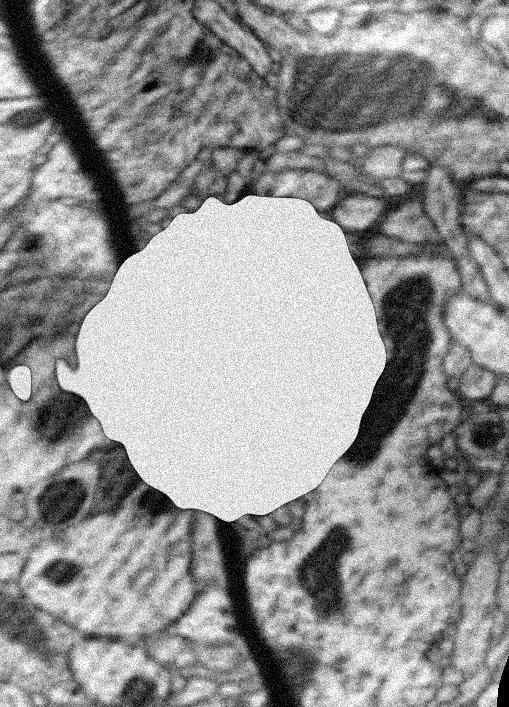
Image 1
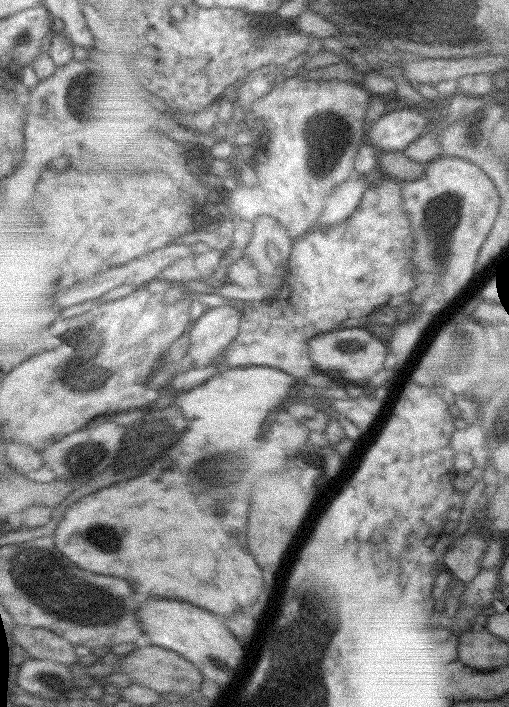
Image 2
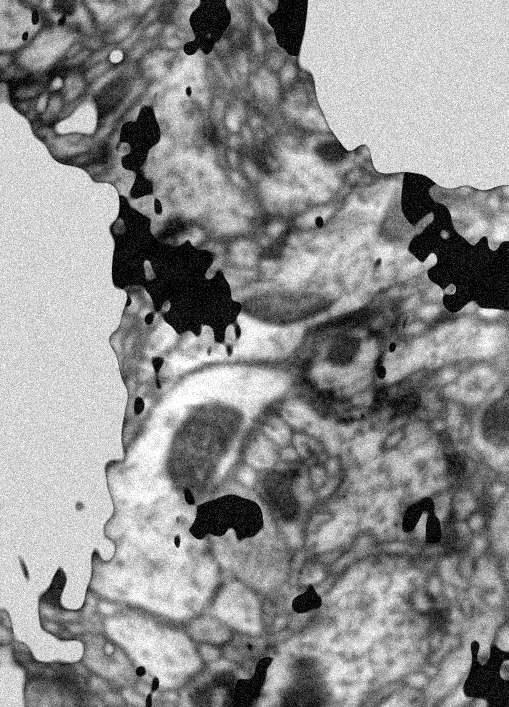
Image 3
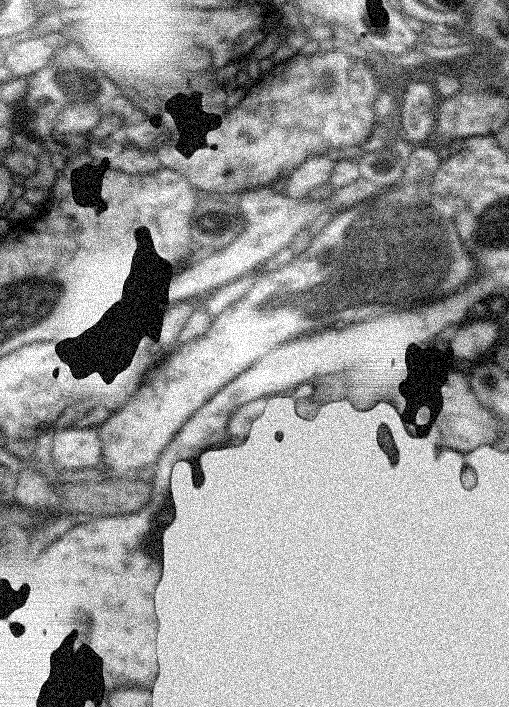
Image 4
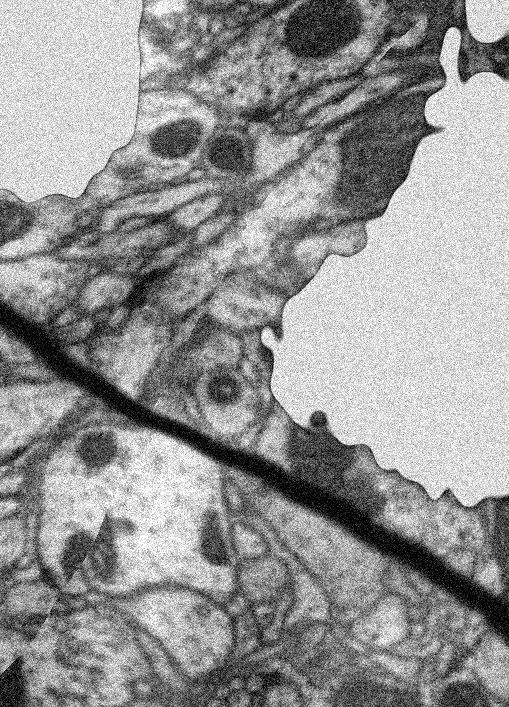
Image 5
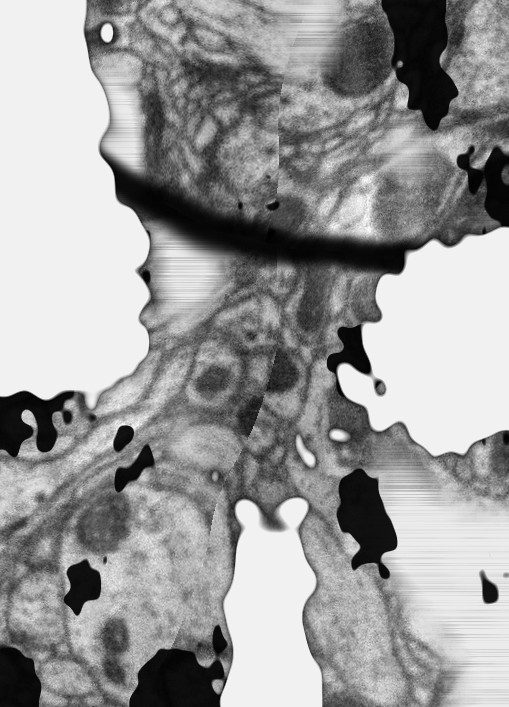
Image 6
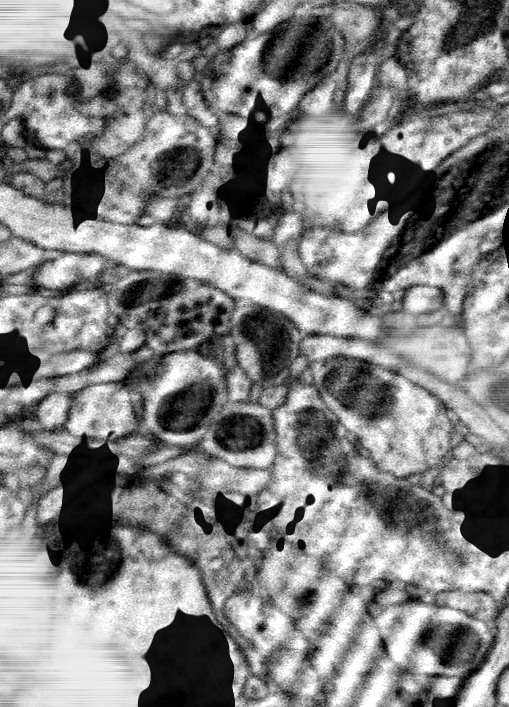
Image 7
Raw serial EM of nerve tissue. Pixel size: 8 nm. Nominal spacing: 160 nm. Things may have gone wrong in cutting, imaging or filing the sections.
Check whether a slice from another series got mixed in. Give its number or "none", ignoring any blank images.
none

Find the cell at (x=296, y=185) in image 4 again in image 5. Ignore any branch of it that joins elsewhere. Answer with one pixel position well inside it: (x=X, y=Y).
(x=330, y=92)

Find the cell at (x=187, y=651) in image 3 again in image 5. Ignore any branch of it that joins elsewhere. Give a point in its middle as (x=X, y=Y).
(x=197, y=634)

